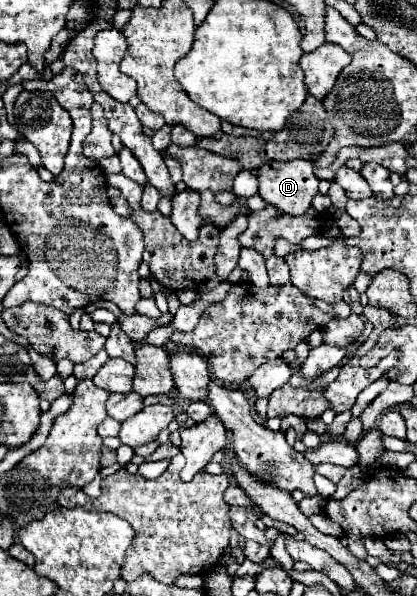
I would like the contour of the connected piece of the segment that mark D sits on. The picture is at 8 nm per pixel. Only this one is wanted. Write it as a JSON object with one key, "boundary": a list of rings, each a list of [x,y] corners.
{"boundary":[[[293,159],[293,161],[269,161],[257,169],[259,179],[259,195],[273,207],[289,215],[301,215],[311,207],[313,197],[319,193],[317,185],[319,179],[313,173],[313,163],[307,159]]]}

